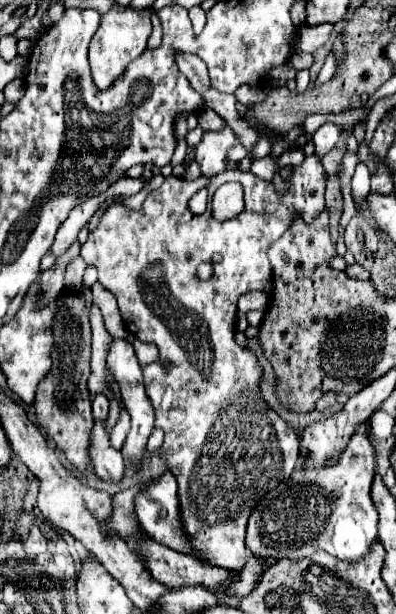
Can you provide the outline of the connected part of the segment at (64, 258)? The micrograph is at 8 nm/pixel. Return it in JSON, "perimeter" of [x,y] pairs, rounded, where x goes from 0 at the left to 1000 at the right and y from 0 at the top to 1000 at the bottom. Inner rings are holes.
{"perimeter":[[[184,396],[154,419],[144,419],[139,432],[119,441],[104,441],[104,451],[98,451],[98,464],[104,471],[114,471],[114,490],[129,490],[154,471],[159,471],[159,454],[164,454],[164,438],[174,432],[179,422],[189,422],[199,415],[199,396]]]}

